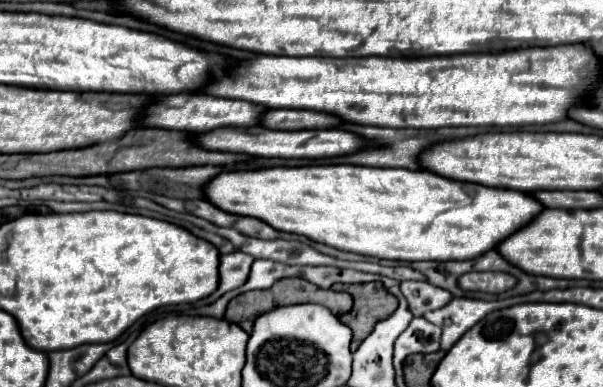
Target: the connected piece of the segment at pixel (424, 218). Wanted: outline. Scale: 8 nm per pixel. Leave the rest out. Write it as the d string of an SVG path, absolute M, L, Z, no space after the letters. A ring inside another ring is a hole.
M320 164L320 166L276 166L258 170L232 170L212 178L204 188L204 198L216 208L264 220L280 232L306 236L314 242L354 252L362 256L386 260L470 260L500 244L508 234L528 224L540 210L540 202L532 202L528 194L504 188L488 188L442 178L428 170L404 168L368 168L350 164Z

